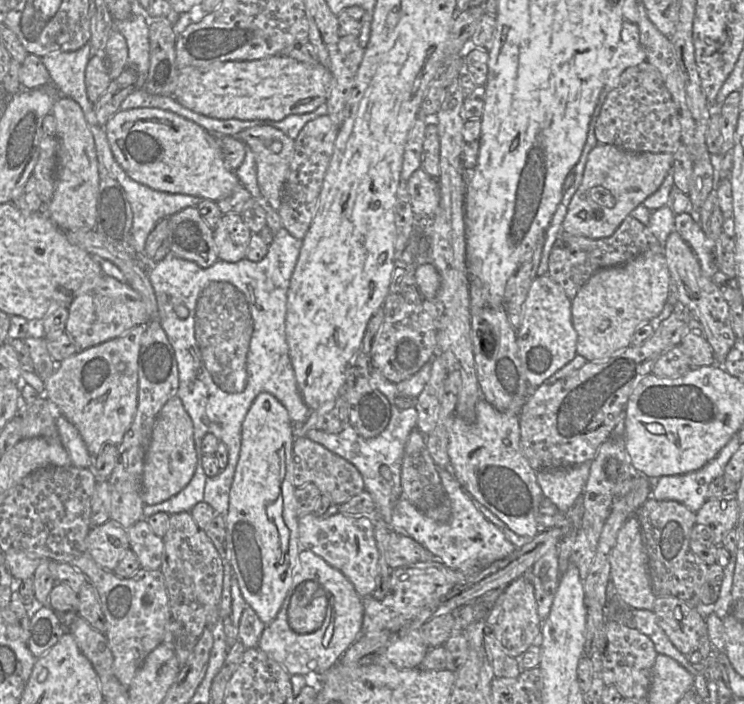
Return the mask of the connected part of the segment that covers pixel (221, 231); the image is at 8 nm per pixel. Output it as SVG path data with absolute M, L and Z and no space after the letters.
M223 214L213 231L220 260L235 263L246 259L252 232L239 214Z

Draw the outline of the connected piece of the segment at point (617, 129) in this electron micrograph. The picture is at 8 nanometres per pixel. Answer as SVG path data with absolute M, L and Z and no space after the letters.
M647 62L626 68L618 85L604 99L595 120L595 137L598 143L612 144L634 153L673 154L681 145L681 128L671 94L665 87L658 70Z

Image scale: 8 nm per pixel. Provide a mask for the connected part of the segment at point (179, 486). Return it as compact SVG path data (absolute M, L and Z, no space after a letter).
M177 396L160 410L145 456L141 497L147 505L159 504L179 493L194 476L199 462L194 440L193 422Z

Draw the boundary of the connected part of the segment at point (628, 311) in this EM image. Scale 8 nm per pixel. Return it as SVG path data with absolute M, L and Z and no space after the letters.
M645 252L627 263L600 270L572 299L572 322L577 332L577 354L588 361L607 359L631 345L640 323L655 322L670 294L670 273L661 252Z

